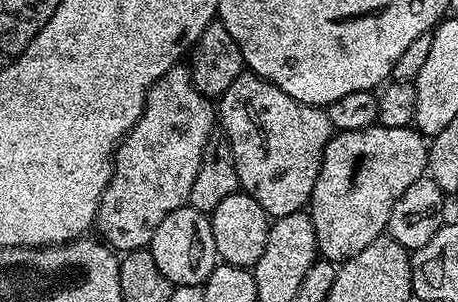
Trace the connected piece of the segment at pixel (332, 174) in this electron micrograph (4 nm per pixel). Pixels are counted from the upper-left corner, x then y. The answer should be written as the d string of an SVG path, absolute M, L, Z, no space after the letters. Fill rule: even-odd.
M375 125L368 129L339 131L331 134L324 149L320 173L312 189L308 204L308 214L314 222L314 232L318 238L321 258L345 261L356 257L360 249L368 249L372 241L380 238L390 226L392 205L400 201L400 196L418 179L426 175L427 140L421 131L413 126L384 127Z

